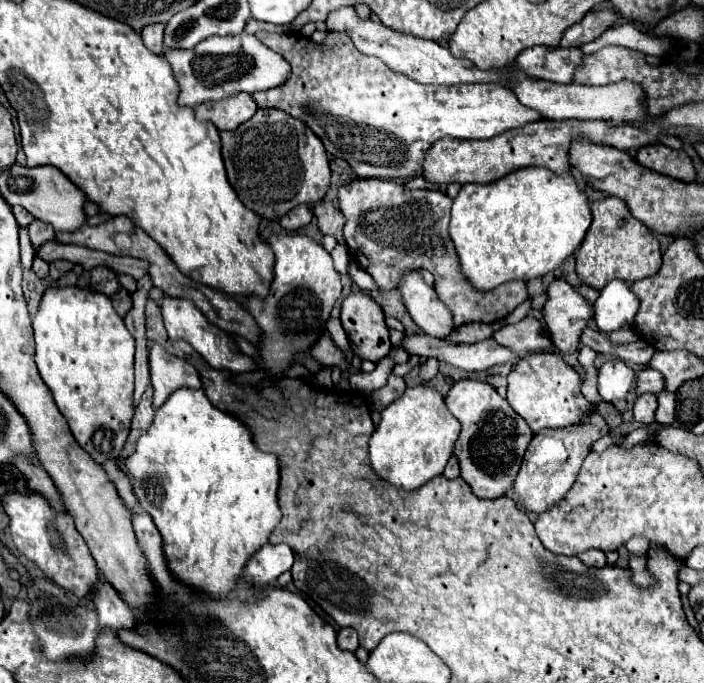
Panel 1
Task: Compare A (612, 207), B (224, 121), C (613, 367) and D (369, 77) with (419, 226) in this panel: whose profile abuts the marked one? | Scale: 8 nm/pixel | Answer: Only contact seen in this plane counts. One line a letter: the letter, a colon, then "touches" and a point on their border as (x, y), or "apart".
A: apart
B: apart
C: apart
D: touches (382, 178)

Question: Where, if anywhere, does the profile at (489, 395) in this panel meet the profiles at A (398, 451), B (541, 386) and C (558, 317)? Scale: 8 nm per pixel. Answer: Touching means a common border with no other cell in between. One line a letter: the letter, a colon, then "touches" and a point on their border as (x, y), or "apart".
A: touches (457, 419)
B: touches (520, 415)
C: apart

